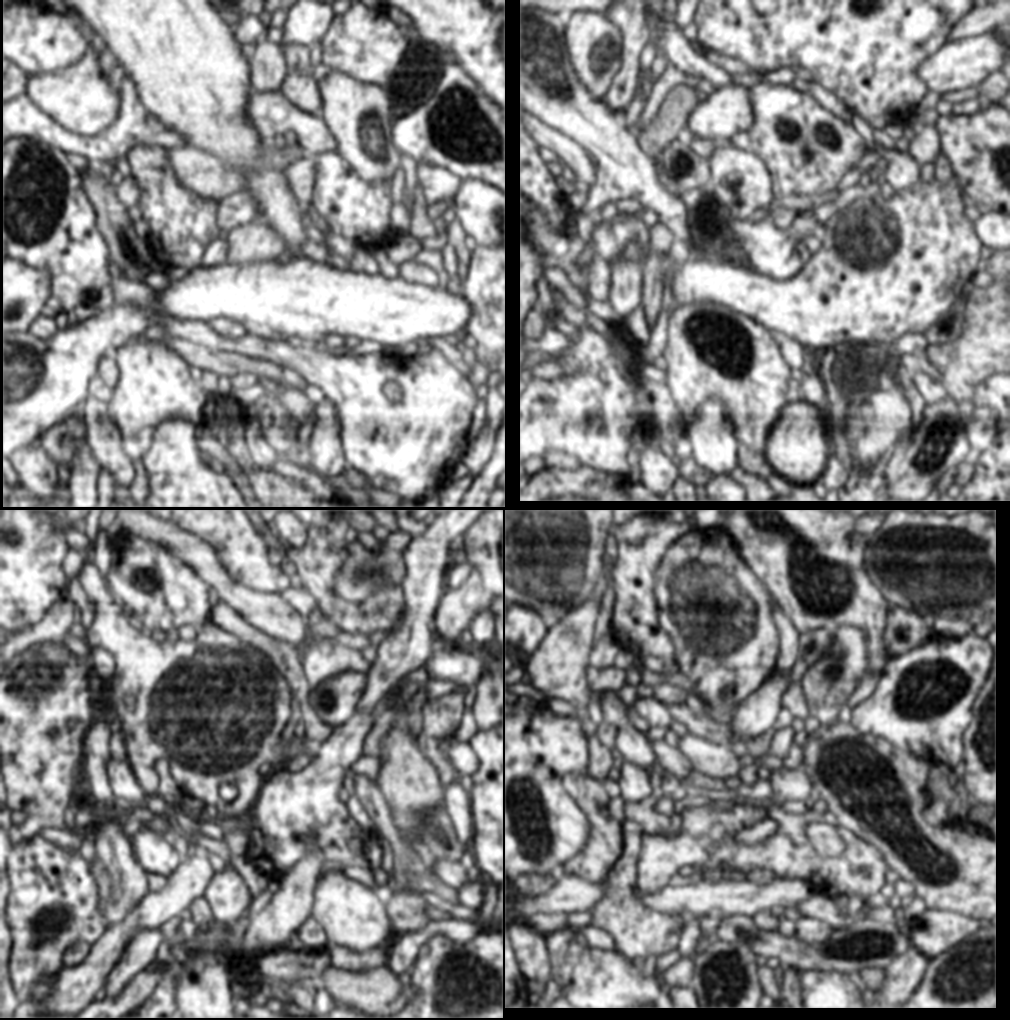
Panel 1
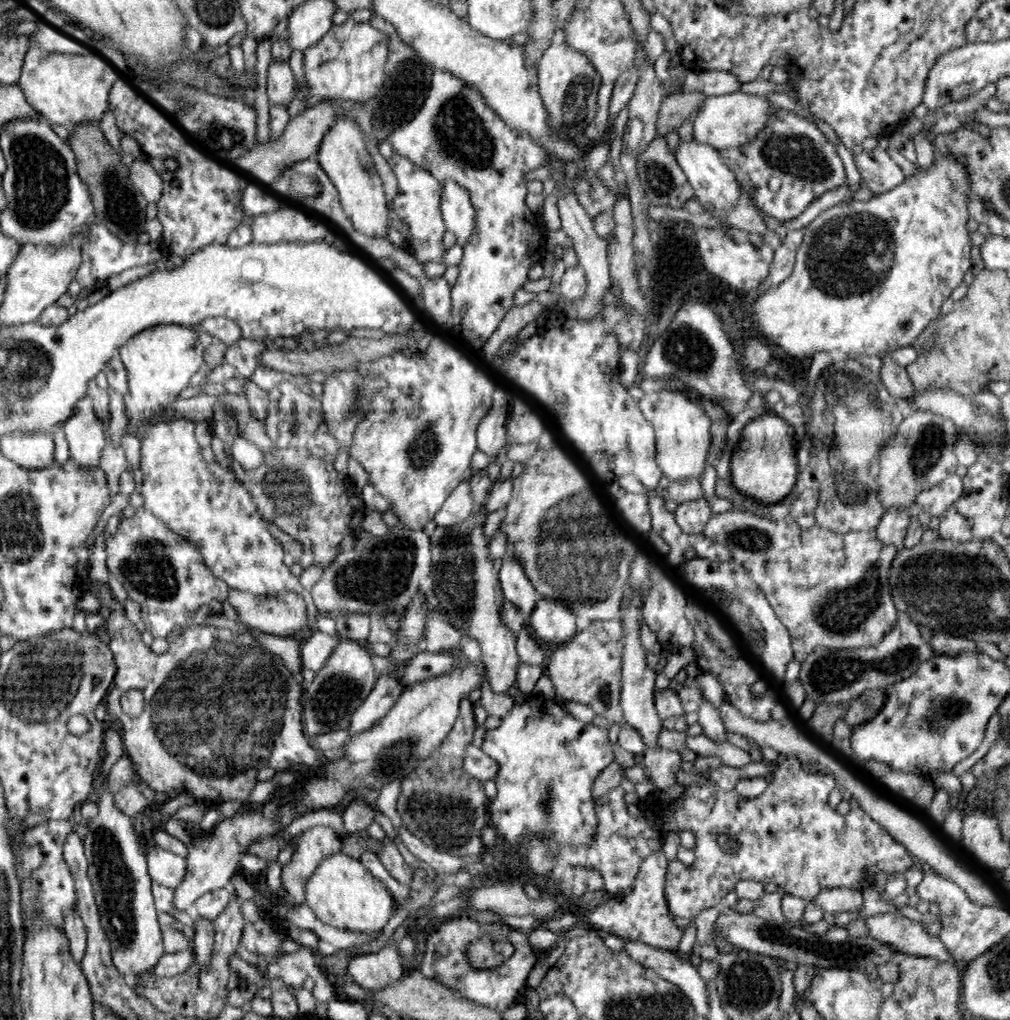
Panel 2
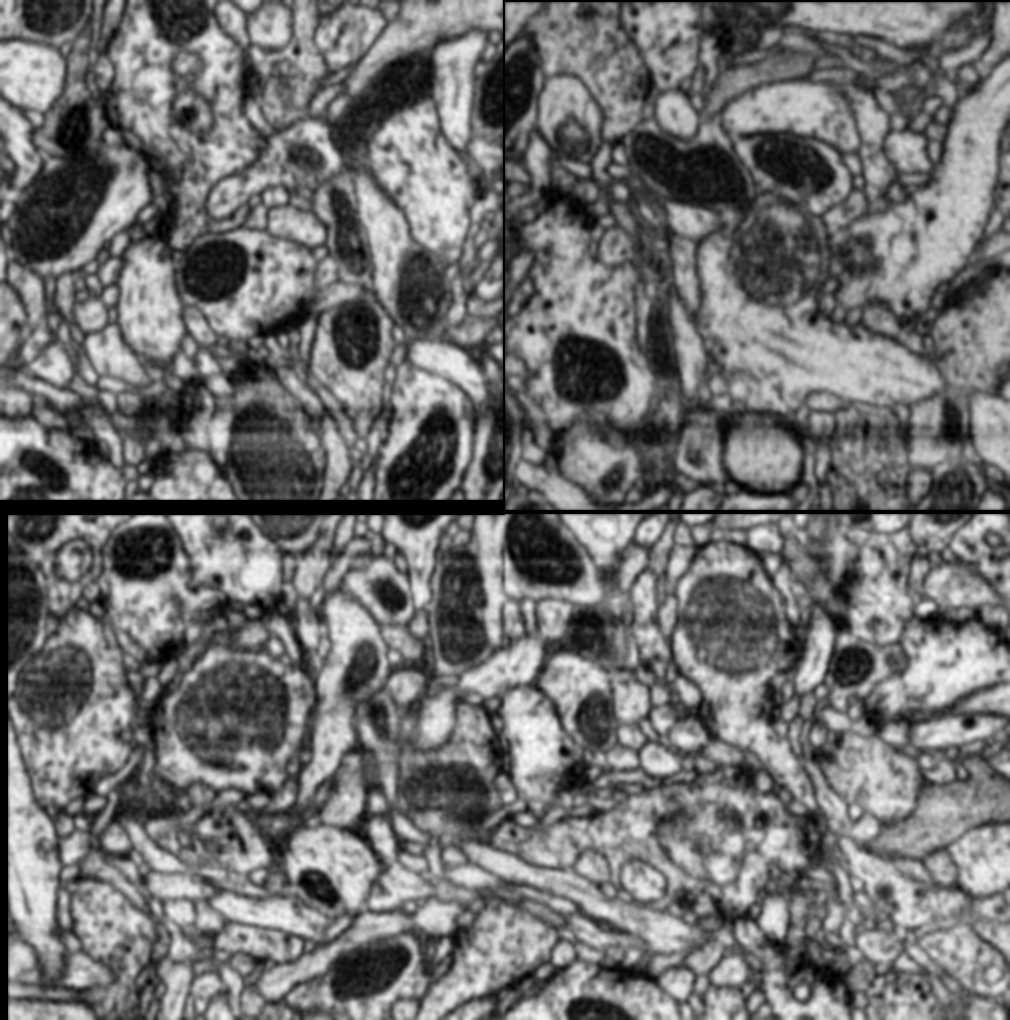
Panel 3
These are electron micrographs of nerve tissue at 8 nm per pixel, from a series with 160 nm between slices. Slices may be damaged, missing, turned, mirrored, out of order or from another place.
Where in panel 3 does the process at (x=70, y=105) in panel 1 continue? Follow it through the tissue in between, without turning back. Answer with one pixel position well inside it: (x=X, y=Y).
(x=29, y=75)

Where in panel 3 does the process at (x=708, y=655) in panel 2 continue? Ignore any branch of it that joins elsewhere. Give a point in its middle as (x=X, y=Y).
(x=733, y=635)

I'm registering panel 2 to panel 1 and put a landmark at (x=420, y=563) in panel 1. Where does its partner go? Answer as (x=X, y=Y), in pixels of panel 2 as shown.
(x=429, y=559)

